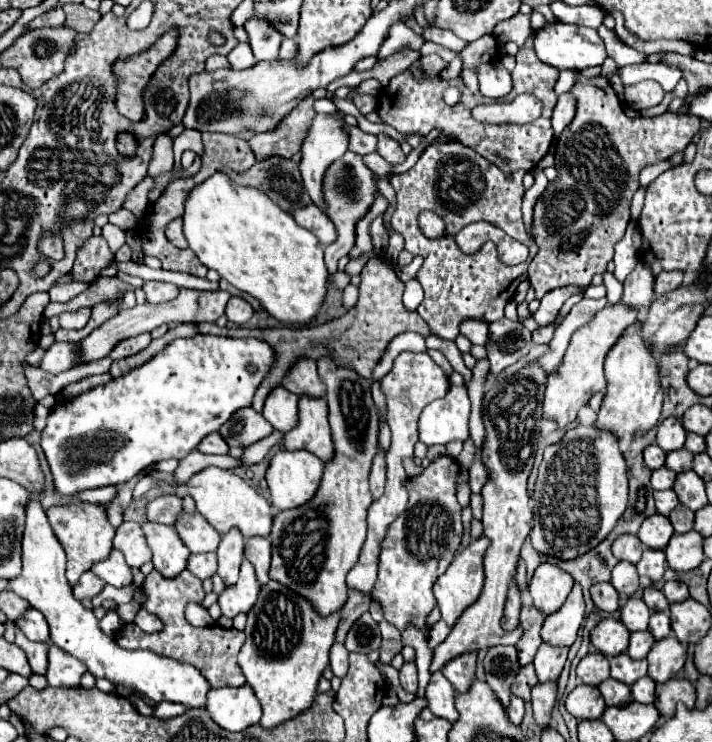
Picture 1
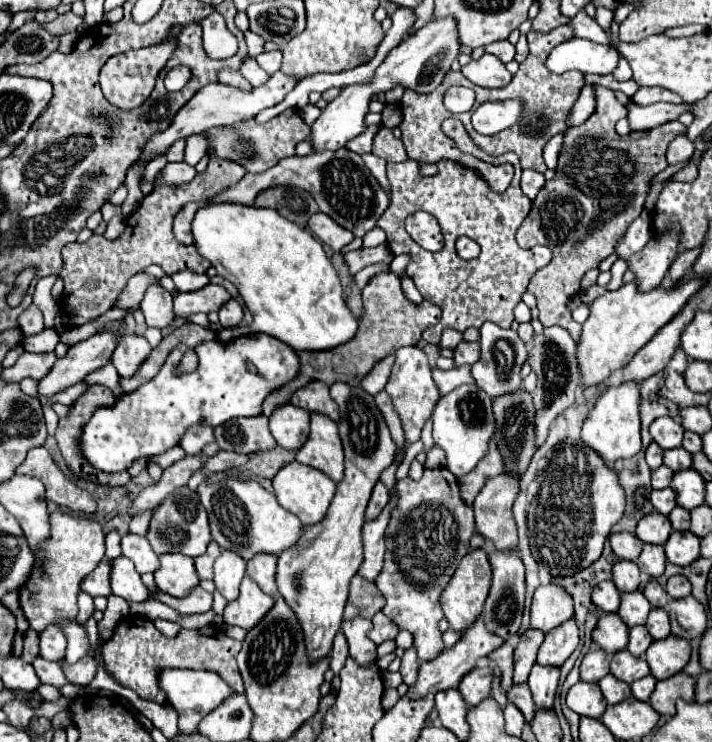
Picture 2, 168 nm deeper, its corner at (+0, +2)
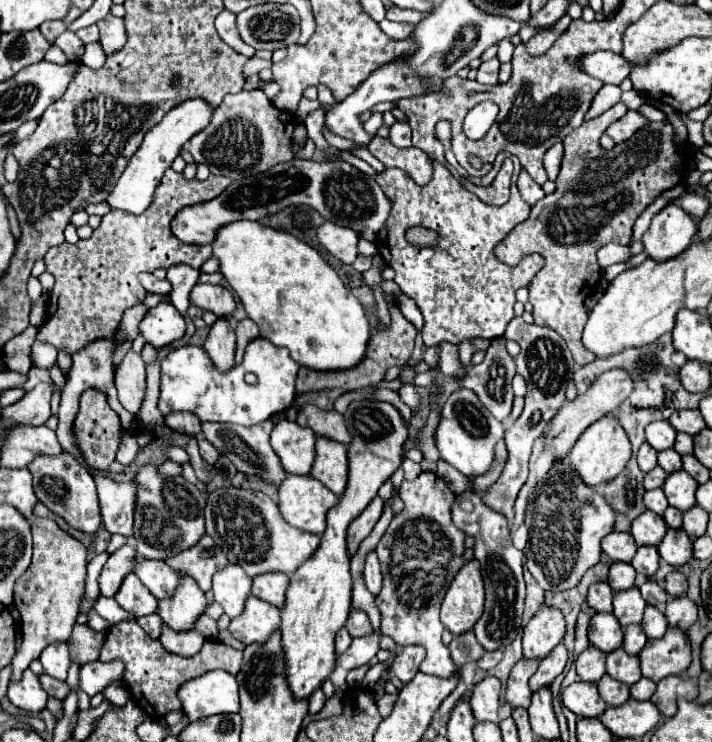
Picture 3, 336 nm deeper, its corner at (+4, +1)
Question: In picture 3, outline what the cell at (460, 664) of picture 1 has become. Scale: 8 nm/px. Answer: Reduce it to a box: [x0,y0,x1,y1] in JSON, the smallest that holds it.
[470,676,500,722]

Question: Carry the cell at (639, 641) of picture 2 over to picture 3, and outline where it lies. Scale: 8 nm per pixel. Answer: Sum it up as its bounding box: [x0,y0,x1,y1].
[622,626,648,654]

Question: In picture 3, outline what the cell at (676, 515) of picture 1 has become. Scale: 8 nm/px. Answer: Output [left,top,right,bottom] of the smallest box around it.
[662,506,682,528]

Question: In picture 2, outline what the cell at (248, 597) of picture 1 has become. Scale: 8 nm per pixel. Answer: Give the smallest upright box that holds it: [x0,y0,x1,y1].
[224,577,274,631]

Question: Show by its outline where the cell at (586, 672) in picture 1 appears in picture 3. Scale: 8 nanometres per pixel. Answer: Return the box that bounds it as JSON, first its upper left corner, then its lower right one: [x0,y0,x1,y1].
[576,646,606,682]

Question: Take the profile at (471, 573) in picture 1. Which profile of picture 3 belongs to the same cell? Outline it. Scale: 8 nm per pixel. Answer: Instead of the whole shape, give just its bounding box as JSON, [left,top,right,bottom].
[440,560,484,634]

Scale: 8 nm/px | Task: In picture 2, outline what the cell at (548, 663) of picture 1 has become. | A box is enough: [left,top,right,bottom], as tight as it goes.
[528,663,560,709]

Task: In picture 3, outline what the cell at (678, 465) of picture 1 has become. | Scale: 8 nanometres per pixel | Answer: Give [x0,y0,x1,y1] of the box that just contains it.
[658,448,682,474]

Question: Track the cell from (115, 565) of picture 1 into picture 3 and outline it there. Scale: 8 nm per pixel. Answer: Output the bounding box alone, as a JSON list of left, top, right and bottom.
[114,574,158,618]

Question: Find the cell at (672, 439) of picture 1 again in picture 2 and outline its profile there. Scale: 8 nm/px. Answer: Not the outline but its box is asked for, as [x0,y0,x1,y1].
[650,417,684,449]

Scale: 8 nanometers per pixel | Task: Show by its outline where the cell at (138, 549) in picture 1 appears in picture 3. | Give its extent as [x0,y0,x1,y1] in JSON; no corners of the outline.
[134,558,178,600]

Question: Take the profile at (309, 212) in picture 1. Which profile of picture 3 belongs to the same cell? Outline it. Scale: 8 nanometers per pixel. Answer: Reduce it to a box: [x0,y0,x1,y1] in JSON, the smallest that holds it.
[318,222,358,264]

